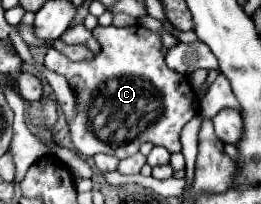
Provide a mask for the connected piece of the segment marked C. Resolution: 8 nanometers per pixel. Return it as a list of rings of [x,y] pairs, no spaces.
[[[106,26],[94,30],[96,40],[102,46],[102,52],[94,56],[90,62],[70,62],[64,54],[51,47],[45,58],[44,66],[56,74],[62,74],[76,98],[76,116],[70,122],[70,138],[74,148],[84,156],[94,156],[98,152],[112,154],[120,160],[136,154],[144,142],[152,142],[154,146],[164,146],[170,152],[180,152],[180,130],[182,126],[200,112],[198,98],[186,76],[172,72],[162,56],[162,38],[158,32],[150,32],[148,28],[134,26]]]

